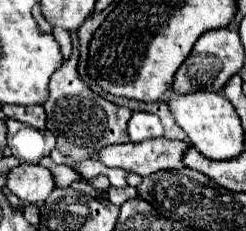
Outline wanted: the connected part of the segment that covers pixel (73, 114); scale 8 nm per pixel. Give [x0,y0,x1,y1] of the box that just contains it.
[43,29,131,161]

